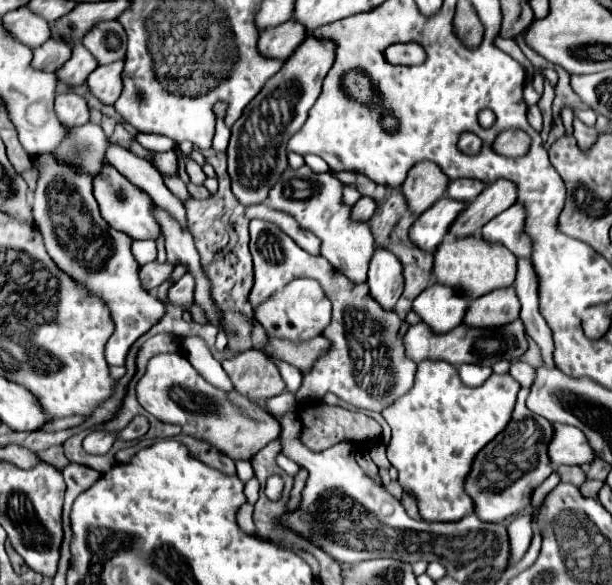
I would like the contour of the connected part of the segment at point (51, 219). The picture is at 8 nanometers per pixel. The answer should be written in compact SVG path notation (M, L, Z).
M55 154L37 156L37 170L39 180L35 188L33 216L43 234L45 248L53 262L61 266L71 280L85 286L91 296L97 296L107 304L117 330L105 344L105 360L107 364L123 366L129 346L165 314L165 304L143 290L139 282L139 264L131 252L133 238L125 232L113 230L101 218L93 198L91 176L61 162Z

